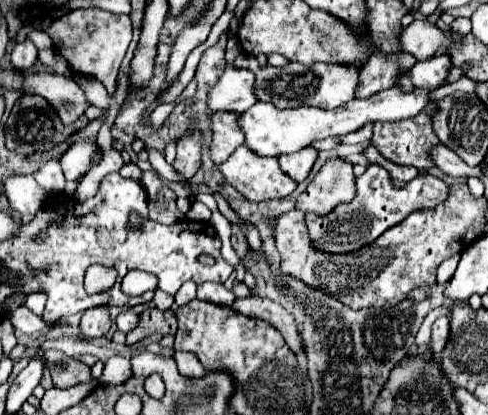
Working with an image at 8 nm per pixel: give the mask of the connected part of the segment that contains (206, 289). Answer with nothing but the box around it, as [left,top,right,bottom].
[198,283,236,307]

